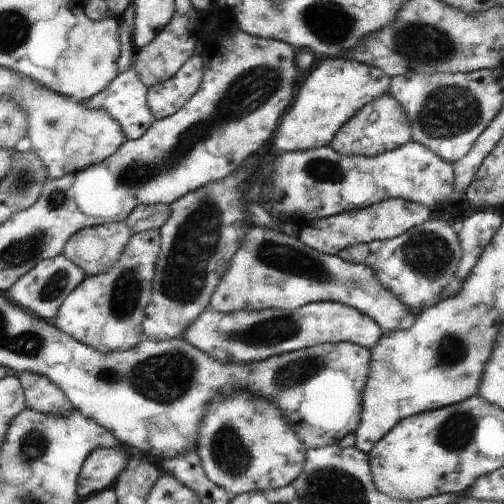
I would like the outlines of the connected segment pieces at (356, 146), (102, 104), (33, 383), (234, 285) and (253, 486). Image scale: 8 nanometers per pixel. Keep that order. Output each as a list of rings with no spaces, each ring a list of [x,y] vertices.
[[[389,94],[367,103],[343,128],[334,136],[329,145],[340,155],[365,155],[374,157],[392,151],[411,142],[411,127],[406,112]]]
[[[133,68],[128,71],[119,72],[115,80],[99,95],[94,96],[90,101],[82,102],[88,107],[101,109],[108,112],[108,115],[115,118],[123,128],[127,139],[140,139],[155,123],[155,116],[147,102],[147,95],[150,88],[144,85],[142,78]]]
[[[20,373],[18,378],[26,393],[27,409],[56,417],[71,415],[74,406],[52,381],[35,373]]]
[[[252,225],[247,230],[247,236],[217,283],[209,305],[220,313],[265,309],[294,311],[319,301],[335,301],[350,306],[372,318],[386,333],[408,329],[416,318],[408,306],[378,283],[371,269],[346,262],[337,255],[324,255],[310,249],[298,236],[288,236],[272,225]]]
[[[239,390],[211,402],[197,432],[195,448],[206,477],[230,497],[294,483],[303,472],[307,450],[273,403]]]

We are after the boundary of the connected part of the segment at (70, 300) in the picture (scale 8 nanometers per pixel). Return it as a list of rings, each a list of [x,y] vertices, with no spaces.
[[[158,229],[134,233],[126,244],[122,257],[110,271],[87,277],[63,301],[54,323],[61,332],[99,352],[135,348],[141,342],[144,310],[152,297],[152,282],[160,250]]]

